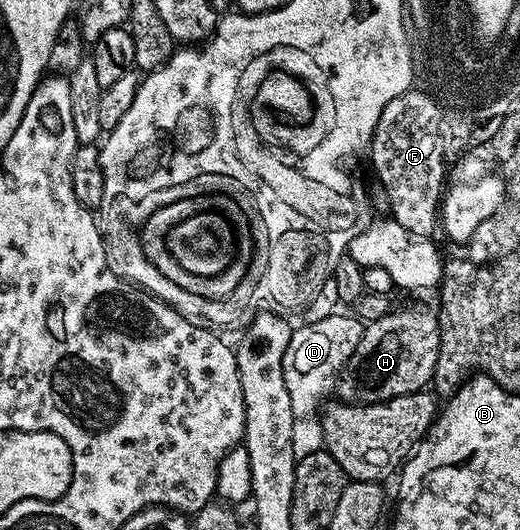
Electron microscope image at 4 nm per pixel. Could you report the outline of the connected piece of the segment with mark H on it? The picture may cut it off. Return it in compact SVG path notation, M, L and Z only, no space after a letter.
M405 306L402 310L390 309L389 313L379 320L368 323L362 329L357 350L349 358L349 363L345 365L337 379L336 397L342 402L370 406L376 402L386 402L395 396L414 394L417 390L426 389L433 381L439 344L436 313L424 314L413 306Z

